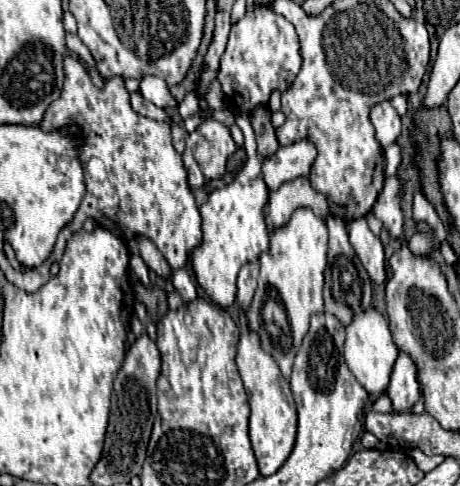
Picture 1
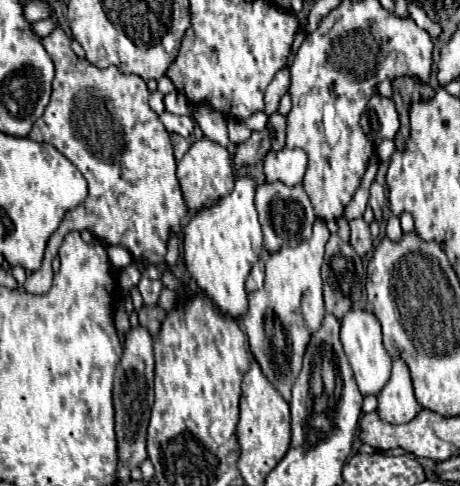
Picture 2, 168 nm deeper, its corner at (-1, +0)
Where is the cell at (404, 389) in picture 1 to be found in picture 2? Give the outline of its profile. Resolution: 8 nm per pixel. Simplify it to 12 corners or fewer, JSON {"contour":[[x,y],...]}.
{"contour":[[392,363],[376,413],[386,423],[412,421],[422,407],[408,365]]}

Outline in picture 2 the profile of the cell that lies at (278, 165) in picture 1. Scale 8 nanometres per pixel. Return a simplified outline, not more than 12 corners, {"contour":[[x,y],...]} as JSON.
{"contour":[[302,149],[268,151],[266,181],[302,183],[308,157]]}

